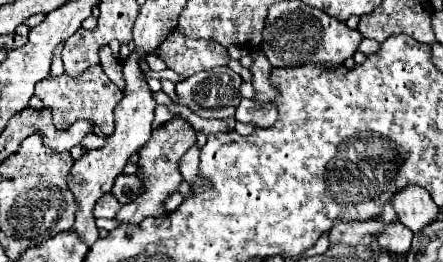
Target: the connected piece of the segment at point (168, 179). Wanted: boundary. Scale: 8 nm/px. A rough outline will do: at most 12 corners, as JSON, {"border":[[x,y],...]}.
{"border":[[181,117],[153,131],[139,151],[145,189],[121,205],[119,225],[165,215],[183,179],[179,161],[195,145]]}

